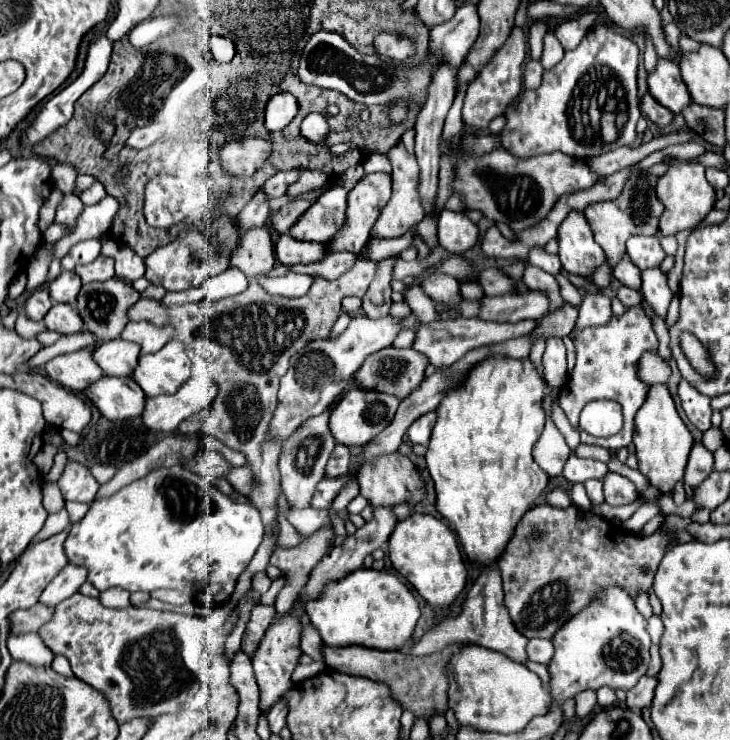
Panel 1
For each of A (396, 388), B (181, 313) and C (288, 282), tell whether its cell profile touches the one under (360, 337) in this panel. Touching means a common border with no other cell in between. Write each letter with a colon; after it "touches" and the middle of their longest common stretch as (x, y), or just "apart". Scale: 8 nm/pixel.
A: touches (365, 358)
B: touches (279, 382)
C: apart

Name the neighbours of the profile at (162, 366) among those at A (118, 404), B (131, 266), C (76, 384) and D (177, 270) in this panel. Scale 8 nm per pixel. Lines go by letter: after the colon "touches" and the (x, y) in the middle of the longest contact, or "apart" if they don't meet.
A: touches (138, 386)
B: apart
C: apart
D: apart

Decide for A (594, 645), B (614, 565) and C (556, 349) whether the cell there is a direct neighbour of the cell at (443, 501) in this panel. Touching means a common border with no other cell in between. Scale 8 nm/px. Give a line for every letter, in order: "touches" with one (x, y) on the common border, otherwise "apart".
A: apart
B: touches (501, 554)
C: touches (542, 379)

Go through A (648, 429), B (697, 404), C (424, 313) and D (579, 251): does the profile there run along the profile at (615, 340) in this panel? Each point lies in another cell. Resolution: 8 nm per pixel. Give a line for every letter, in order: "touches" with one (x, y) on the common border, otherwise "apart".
A: touches (637, 412)
B: apart
C: apart
D: apart

